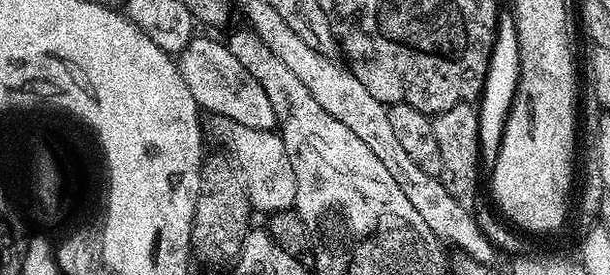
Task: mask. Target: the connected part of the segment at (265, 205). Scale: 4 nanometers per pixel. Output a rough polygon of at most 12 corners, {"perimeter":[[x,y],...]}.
{"perimeter":[[211,114],[252,211],[292,209],[297,176],[282,136]]}

